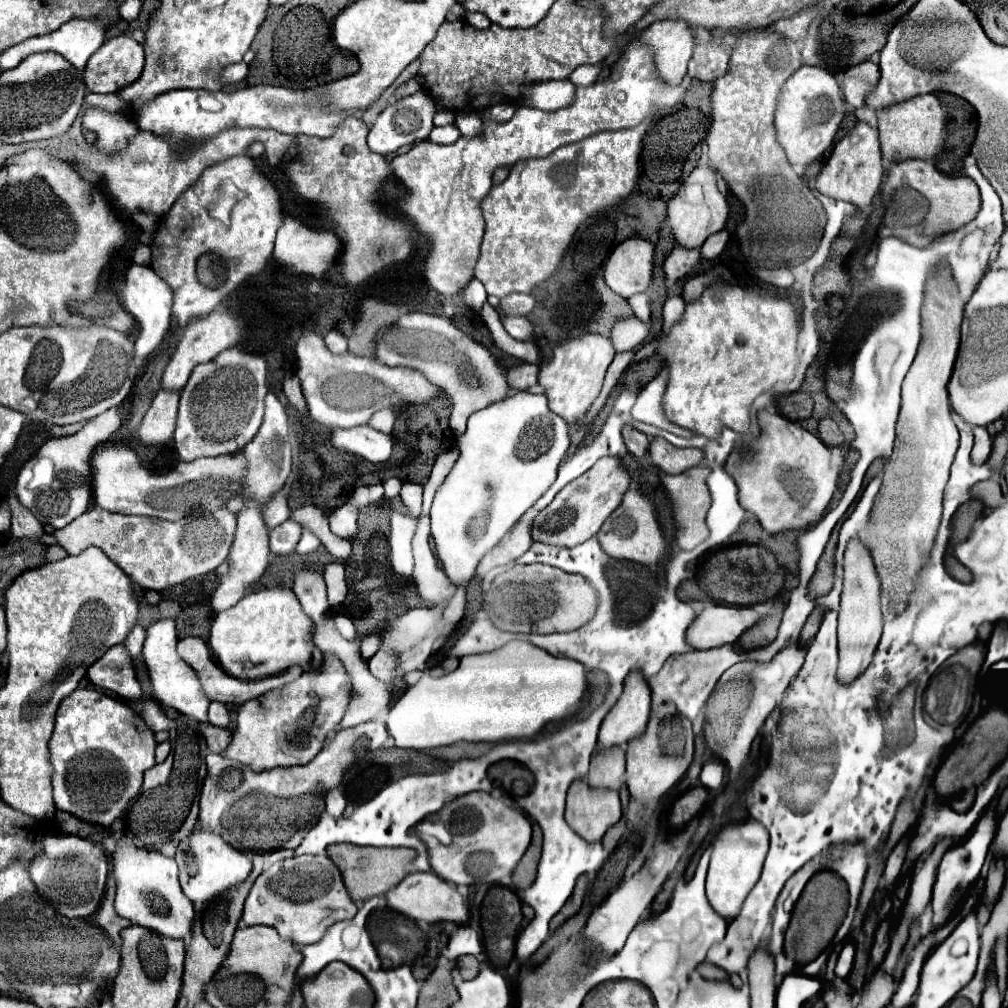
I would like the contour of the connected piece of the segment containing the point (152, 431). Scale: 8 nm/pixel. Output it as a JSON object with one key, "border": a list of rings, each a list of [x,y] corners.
{"border":[[[167,390],[157,392],[139,428],[139,440],[145,446],[167,444],[171,440],[175,428],[177,404],[179,404],[179,392],[167,392]]]}

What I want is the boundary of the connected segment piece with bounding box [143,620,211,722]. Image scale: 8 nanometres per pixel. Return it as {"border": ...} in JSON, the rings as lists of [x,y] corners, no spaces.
{"border":[[[159,620],[147,630],[147,638],[143,644],[143,658],[149,668],[149,678],[153,684],[153,698],[165,706],[175,708],[177,712],[185,716],[193,716],[199,722],[209,722],[207,718],[207,708],[209,708],[209,698],[195,674],[195,670],[179,658],[177,650],[177,634],[175,634],[175,622],[173,620]]]}

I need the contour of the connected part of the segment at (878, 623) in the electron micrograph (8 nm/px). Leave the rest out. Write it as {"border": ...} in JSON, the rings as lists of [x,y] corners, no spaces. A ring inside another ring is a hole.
{"border":[[[849,540],[843,558],[843,590],[839,604],[839,670],[837,676],[843,682],[851,682],[861,674],[879,644],[883,628],[883,616],[879,606],[879,578],[869,548],[861,540]]]}

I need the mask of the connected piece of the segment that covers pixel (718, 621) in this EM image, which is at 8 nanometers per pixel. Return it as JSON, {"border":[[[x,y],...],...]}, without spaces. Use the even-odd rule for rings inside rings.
{"border":[[[707,602],[701,614],[685,632],[687,644],[697,650],[707,650],[723,644],[733,644],[747,628],[751,628],[763,614],[763,604],[755,606],[727,606]]]}

